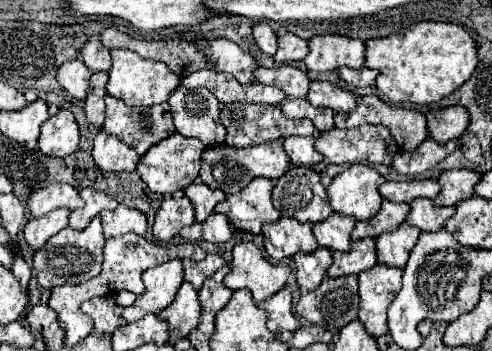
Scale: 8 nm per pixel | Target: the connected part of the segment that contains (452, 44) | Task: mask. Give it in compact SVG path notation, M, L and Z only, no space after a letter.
M418 22L402 34L366 42L366 68L380 70L376 86L394 104L438 104L472 76L476 62L476 42L458 24Z

